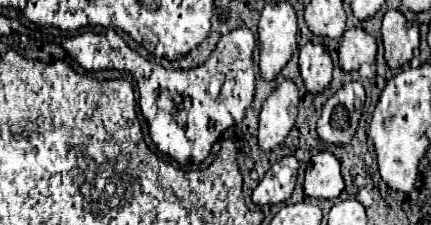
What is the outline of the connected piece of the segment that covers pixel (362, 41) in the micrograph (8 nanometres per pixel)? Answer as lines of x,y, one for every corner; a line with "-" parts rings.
348,28
342,36
338,56
340,56
340,68
344,72
354,72
362,64
374,64
376,40
362,28

